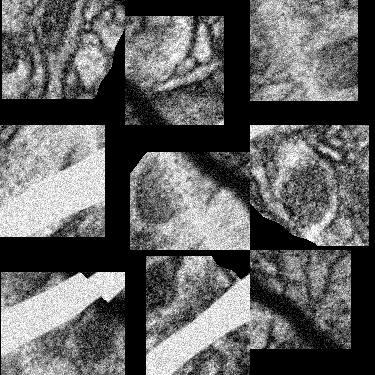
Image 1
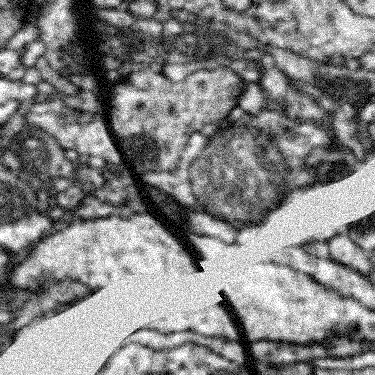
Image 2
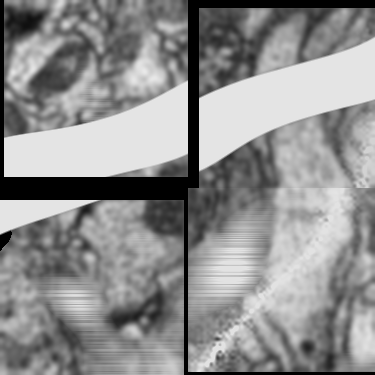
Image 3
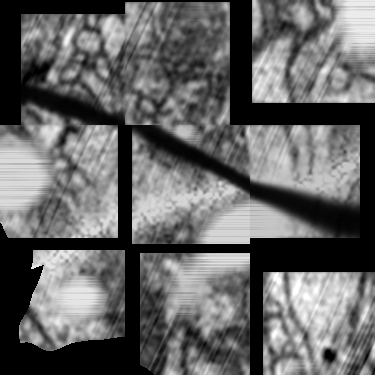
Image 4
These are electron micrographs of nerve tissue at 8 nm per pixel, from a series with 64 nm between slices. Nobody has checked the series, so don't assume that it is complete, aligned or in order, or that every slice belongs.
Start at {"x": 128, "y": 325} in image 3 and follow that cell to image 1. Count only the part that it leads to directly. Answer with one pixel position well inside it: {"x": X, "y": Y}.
{"x": 269, "y": 267}

